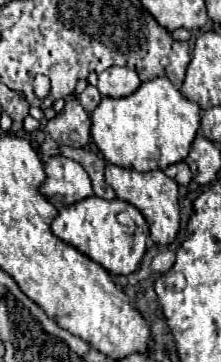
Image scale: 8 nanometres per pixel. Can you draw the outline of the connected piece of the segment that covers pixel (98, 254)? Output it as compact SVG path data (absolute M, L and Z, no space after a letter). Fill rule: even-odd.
M90 196L68 208L62 208L52 222L52 232L66 244L104 266L110 274L130 274L138 268L147 250L148 224L140 210L124 200L104 200ZM128 218L128 220L126 220Z

